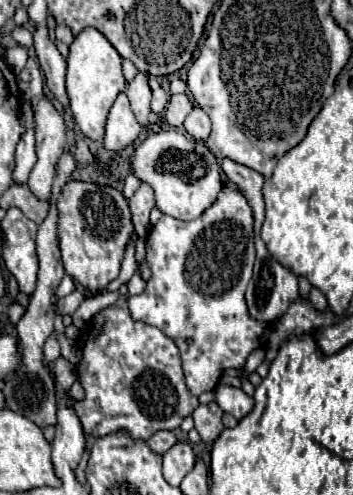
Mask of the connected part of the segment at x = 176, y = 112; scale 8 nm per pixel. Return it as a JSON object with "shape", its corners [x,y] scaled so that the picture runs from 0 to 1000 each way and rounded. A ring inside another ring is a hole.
{"shape":[[[507,190],[507,194],[484,194],[479,202],[479,214],[467,218],[467,238],[484,255],[501,255],[513,259],[524,238],[535,234],[535,226],[547,222],[547,210],[535,202],[530,190]]]}

